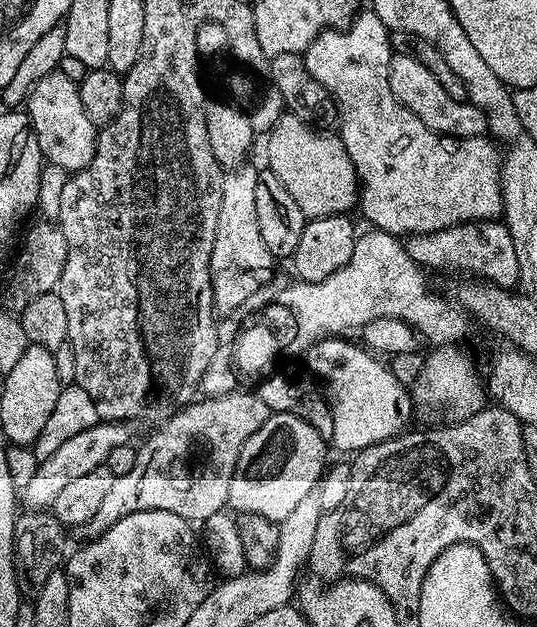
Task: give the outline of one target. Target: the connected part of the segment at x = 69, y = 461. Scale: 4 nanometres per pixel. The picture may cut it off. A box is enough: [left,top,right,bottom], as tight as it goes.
[20,422,131,510]

